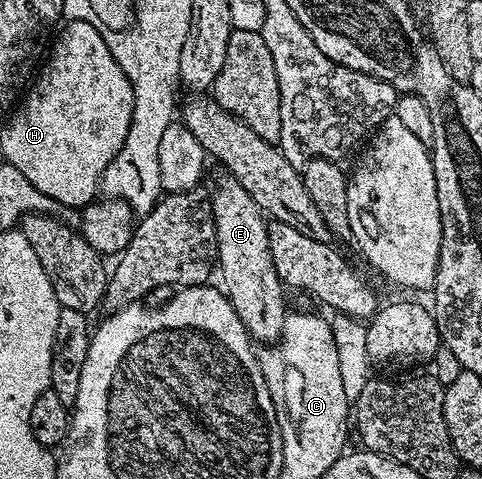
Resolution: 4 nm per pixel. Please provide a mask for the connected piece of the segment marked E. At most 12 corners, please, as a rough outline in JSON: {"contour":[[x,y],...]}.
{"contour":[[235,177],[211,189],[218,276],[249,335],[284,332],[266,213]]}

